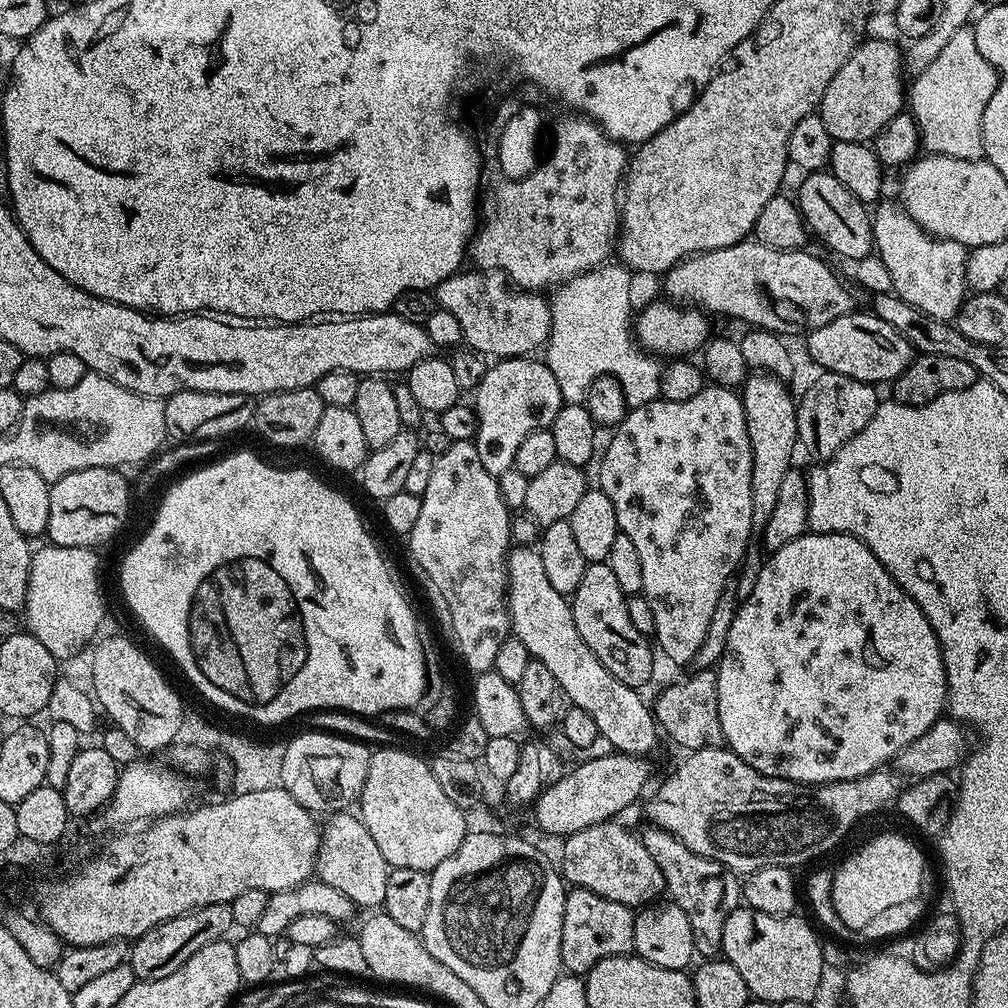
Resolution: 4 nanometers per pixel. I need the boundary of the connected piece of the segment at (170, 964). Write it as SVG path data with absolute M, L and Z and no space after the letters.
M211 904L195 908L193 912L184 912L181 916L170 918L166 922L154 926L152 931L137 936L131 945L126 963L134 970L137 980L166 978L166 974L174 974L174 970L178 970L178 966L182 966L182 962L186 962L186 958L190 958L190 954L198 954L198 950L202 950L202 946L206 946L206 942L225 939L229 935L228 931L233 931L233 928L232 910L228 904Z

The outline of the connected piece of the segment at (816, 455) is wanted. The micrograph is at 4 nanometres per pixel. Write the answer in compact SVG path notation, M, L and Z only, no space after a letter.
M821 371L816 375L820 376L814 377L809 382L808 389L798 396L796 404L797 434L799 447L805 448L813 456L813 461L823 462L834 454L838 454L838 450L842 450L842 446L846 446L846 442L850 442L850 438L854 438L854 434L858 434L858 430L866 427L866 422L870 422L870 418L874 418L876 407L882 400L881 397L876 397L877 389L873 385L862 382L858 378L846 378L846 374L826 371Z

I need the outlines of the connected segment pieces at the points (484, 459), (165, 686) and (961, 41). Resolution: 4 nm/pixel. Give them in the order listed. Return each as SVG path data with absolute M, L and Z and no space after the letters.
M509 358L496 360L486 370L480 385L474 389L476 404L476 435L474 443L478 458L490 474L499 478L516 462L518 446L531 432L550 429L555 415L565 405L558 390L558 378L550 374L548 365L540 358Z
M124 634L101 639L94 650L95 703L109 716L111 723L121 728L145 753L175 745L175 735L181 725L186 704L180 701L172 684L160 673L160 668Z
M975 27L958 30L958 34L954 34L954 38L946 42L946 47L938 54L938 58L934 58L934 62L930 62L930 66L926 66L926 70L922 70L922 74L915 77L910 84L910 111L920 131L923 151L934 156L981 159L984 156L982 114L986 114L986 102L990 102L997 83L996 68L986 62L986 58L982 58L978 50Z

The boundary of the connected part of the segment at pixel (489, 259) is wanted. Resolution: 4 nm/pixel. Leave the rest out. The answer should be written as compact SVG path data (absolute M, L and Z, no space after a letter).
M579 114L564 115L568 116L562 117L556 124L556 132L554 128L554 131L551 133L550 151L543 157L542 162L536 165L532 173L521 180L501 179L501 184L496 184L489 192L487 189L483 193L482 203L478 208L478 227L470 245L470 260L476 263L473 265L477 269L503 272L515 287L529 292L539 293L541 290L544 290L540 288L548 288L547 290L555 289L557 286L567 282L567 280L573 280L575 276L581 276L582 273L588 272L591 268L601 267L611 257L608 255L613 255L614 245L620 230L620 202L622 199L624 173L630 159L629 153L626 151L625 145L621 144L618 140L611 140L588 117Z

